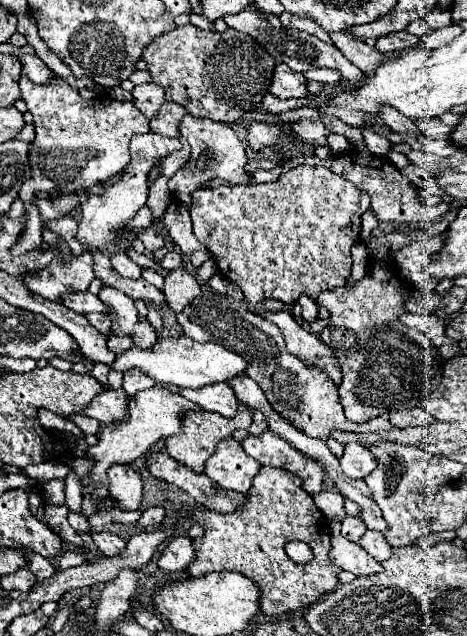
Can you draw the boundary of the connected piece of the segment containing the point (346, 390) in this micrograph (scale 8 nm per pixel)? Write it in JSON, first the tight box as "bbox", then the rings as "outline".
{"bbox":[318,260,444,424],"outline":[[[372,260],[366,276],[354,288],[334,288],[318,296],[318,306],[330,310],[328,326],[320,332],[342,368],[342,384],[338,386],[344,416],[362,424],[390,410],[414,408],[424,396],[440,384],[444,360],[434,344],[398,322],[404,314],[408,288],[400,276],[384,264]]]}

